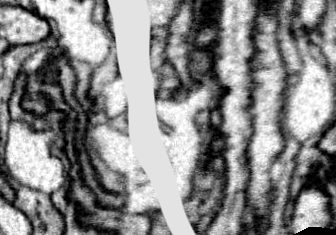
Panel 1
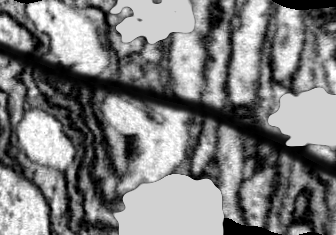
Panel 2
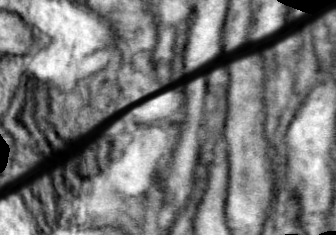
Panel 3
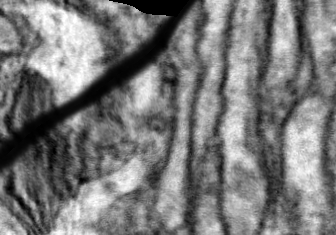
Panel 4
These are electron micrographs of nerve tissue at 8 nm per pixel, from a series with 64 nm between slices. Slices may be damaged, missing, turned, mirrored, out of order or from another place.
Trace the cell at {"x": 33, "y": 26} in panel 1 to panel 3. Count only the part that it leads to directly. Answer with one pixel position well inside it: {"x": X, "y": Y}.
{"x": 6, "y": 33}

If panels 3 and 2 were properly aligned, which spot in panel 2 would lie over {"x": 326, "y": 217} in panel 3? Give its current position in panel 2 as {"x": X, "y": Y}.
{"x": 333, "y": 215}

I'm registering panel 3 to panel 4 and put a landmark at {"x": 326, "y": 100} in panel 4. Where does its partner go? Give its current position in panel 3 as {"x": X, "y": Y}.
{"x": 330, "y": 101}

